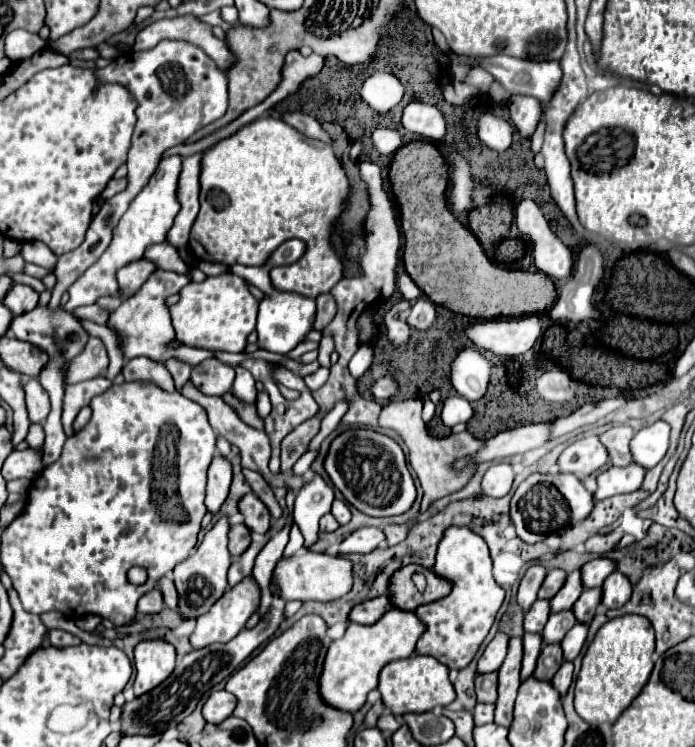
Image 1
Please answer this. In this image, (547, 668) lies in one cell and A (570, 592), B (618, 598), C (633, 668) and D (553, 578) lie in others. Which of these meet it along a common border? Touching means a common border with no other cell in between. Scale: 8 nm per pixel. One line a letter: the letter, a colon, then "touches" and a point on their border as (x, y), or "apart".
A: apart
B: apart
C: apart
D: apart

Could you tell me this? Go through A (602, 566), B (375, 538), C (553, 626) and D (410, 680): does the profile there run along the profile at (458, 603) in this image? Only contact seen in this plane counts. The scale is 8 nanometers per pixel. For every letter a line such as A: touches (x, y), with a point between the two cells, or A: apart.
A: apart
B: apart
C: apart
D: touches (434, 658)

